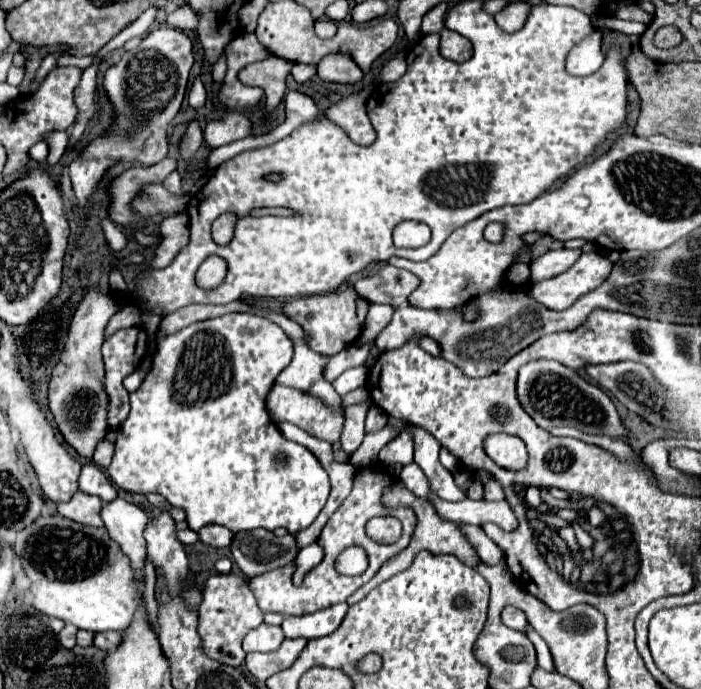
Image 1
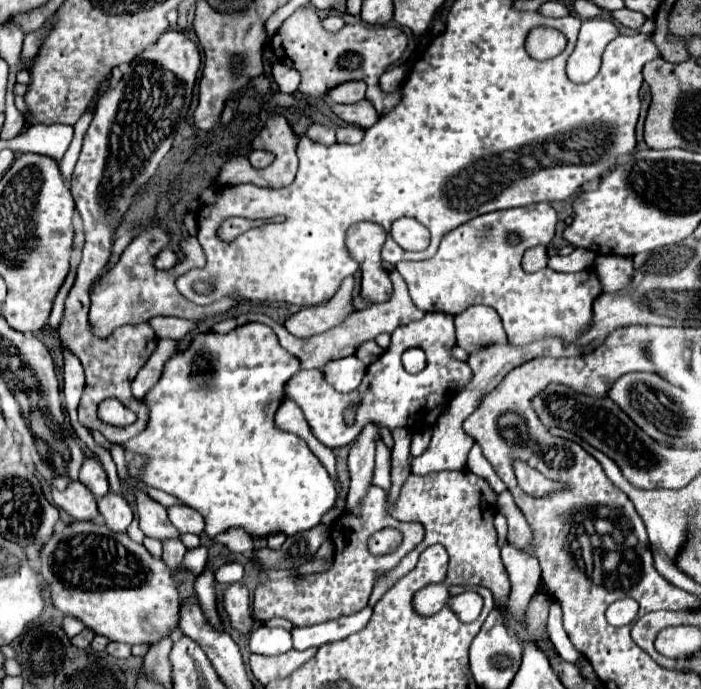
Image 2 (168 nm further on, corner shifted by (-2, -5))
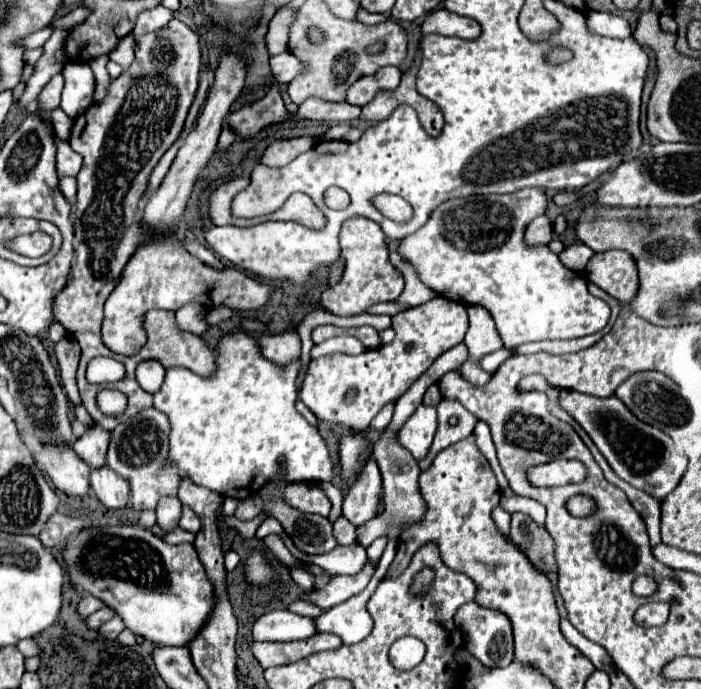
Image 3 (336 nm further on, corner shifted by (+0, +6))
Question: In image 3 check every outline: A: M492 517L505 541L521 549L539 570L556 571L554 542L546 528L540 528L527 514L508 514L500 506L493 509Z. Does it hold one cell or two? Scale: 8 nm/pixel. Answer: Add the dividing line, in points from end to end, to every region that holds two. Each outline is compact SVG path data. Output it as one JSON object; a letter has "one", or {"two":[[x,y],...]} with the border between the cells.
{"A":{"two":[[510,514],[509,535],[516,546]]}}

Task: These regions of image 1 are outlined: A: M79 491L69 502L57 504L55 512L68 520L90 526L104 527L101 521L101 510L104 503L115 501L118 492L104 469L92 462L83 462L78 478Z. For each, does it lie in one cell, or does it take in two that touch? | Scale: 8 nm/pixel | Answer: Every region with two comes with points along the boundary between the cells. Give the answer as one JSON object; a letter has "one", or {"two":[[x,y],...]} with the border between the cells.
{"A":{"two":[[79,491],[96,495],[103,503]]}}

